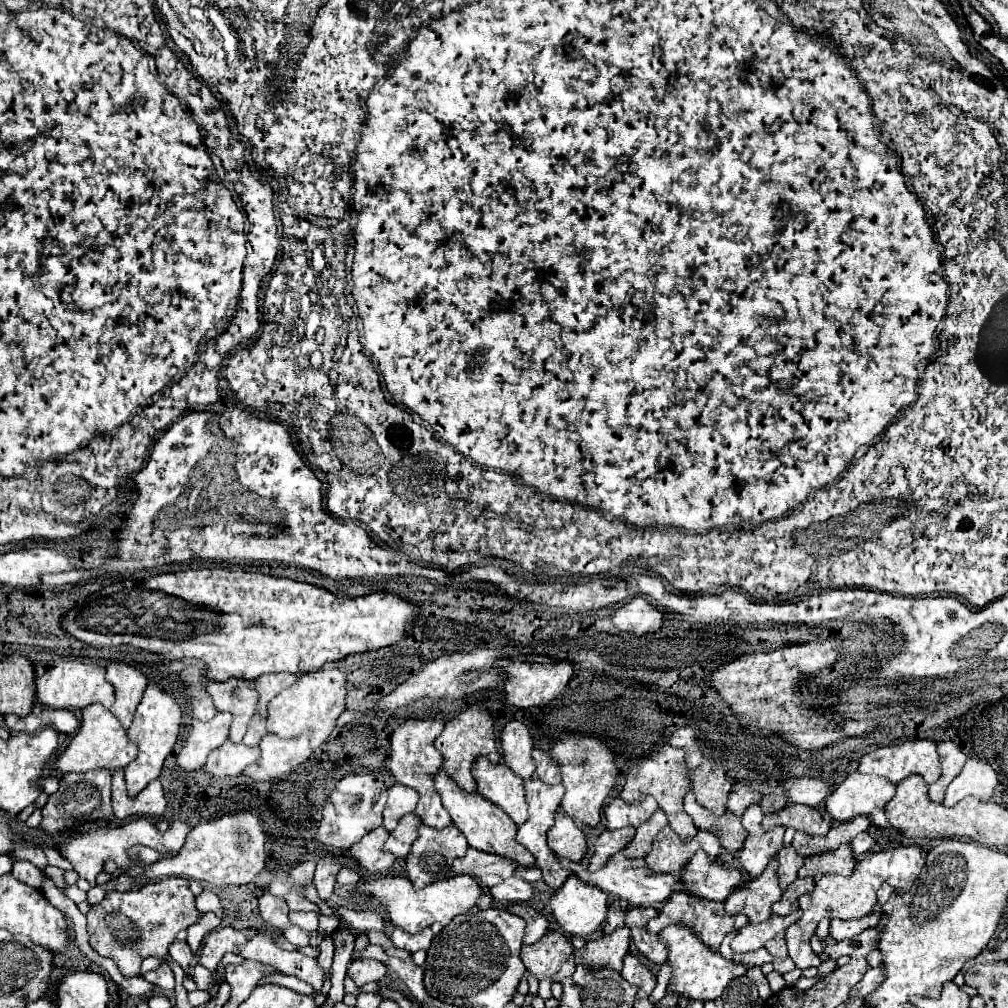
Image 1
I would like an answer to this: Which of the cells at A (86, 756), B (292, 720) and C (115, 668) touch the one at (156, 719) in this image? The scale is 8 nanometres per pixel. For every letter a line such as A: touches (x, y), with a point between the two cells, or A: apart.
A: touches (137, 747)
B: apart
C: touches (138, 703)

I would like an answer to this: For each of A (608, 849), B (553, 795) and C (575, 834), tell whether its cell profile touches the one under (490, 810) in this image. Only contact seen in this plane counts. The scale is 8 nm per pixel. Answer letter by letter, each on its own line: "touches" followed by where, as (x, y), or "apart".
A: apart
B: touches (525, 847)
C: apart

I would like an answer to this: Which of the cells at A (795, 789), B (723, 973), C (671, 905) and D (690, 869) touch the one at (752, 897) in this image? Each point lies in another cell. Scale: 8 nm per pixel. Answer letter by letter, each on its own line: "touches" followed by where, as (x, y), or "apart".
A: apart
B: apart
C: touches (735, 913)
D: touches (733, 888)

